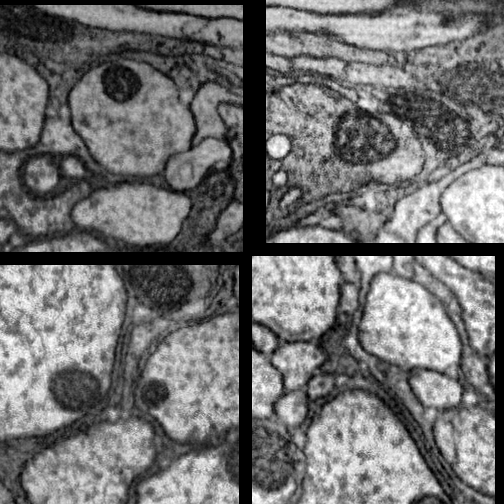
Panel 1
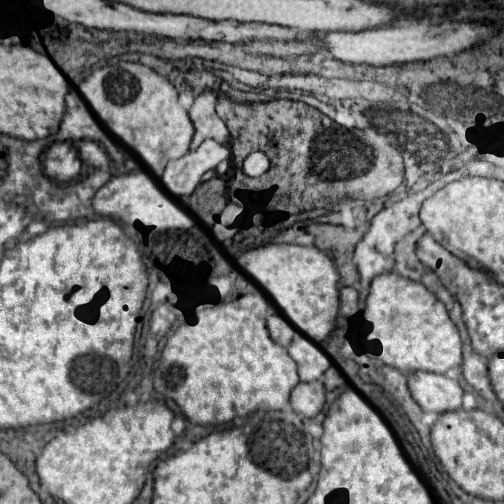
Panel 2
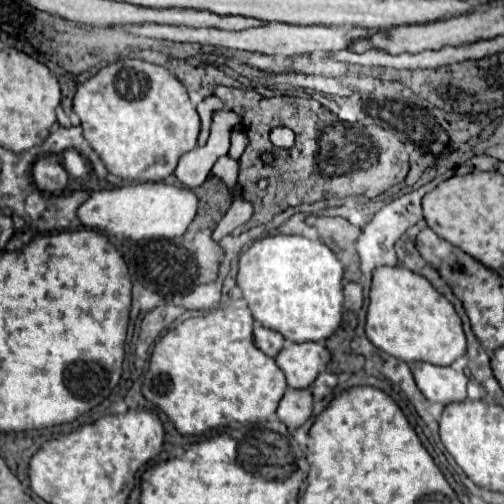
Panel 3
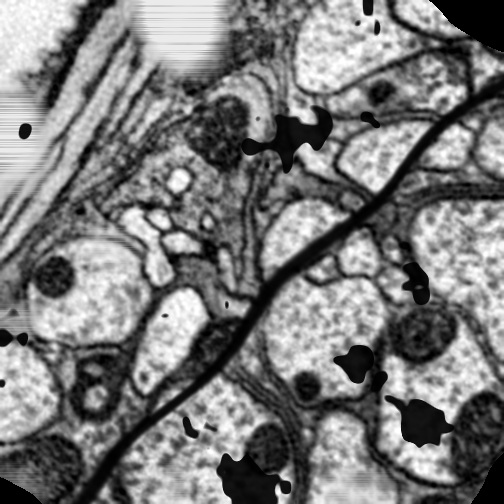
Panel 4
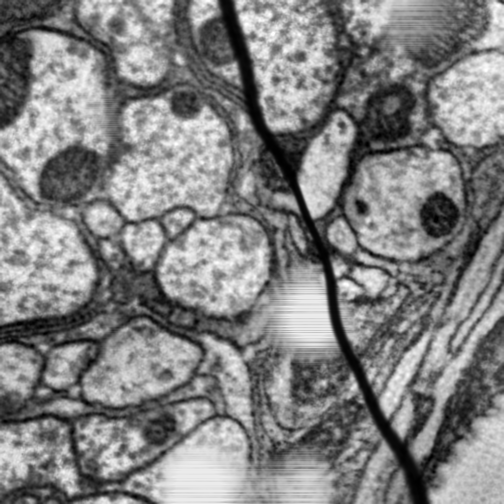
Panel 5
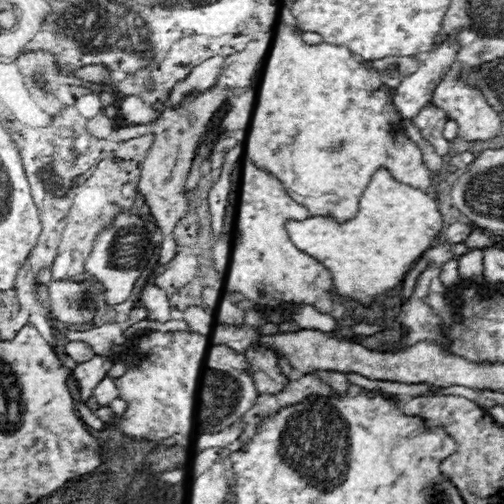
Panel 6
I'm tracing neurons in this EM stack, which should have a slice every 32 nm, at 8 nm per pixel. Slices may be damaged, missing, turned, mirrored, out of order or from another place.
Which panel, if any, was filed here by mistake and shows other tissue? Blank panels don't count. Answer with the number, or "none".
6

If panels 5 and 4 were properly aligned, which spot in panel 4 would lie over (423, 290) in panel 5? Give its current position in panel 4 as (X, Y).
(84, 206)

